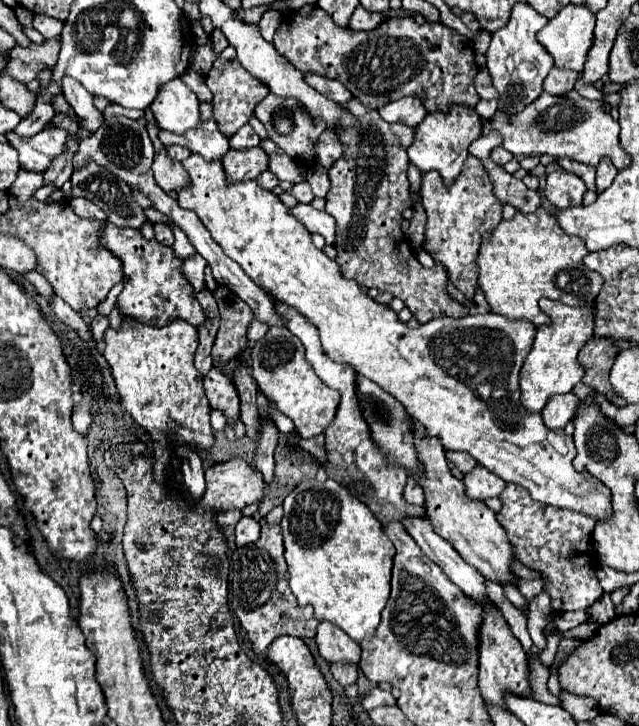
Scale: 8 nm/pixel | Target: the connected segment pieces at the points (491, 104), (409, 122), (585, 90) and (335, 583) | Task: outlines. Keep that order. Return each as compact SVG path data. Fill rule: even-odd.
M480 100L476 112L478 112L478 116L482 116L482 118L488 120L488 118L494 116L496 108L498 108L498 100Z
M406 96L406 98L394 100L394 102L378 108L378 112L386 122L390 122L390 124L400 122L400 124L406 124L410 128L418 126L428 114L418 96Z
M578 78L578 82L576 82L576 90L578 90L582 96L586 96L586 98L594 98L594 100L604 98L602 90L598 90L596 86L588 86L588 84L584 84L580 78Z
M304 480L300 482L286 498L284 498L284 518L282 518L282 534L284 534L284 558L288 562L288 574L290 574L290 590L296 596L300 606L310 604L314 608L314 616L318 620L328 620L332 624L336 624L338 628L342 628L354 642L362 642L362 640L370 640L370 636L374 636L378 624L380 624L380 614L382 608L386 606L386 600L390 596L390 572L392 572L392 558L394 558L394 544L390 542L390 538L384 534L382 524L378 524L378 520L374 520L374 512L370 512L370 508L366 508L366 504L362 504L360 500L352 498L346 488L342 488L342 484L334 484L334 480Z

